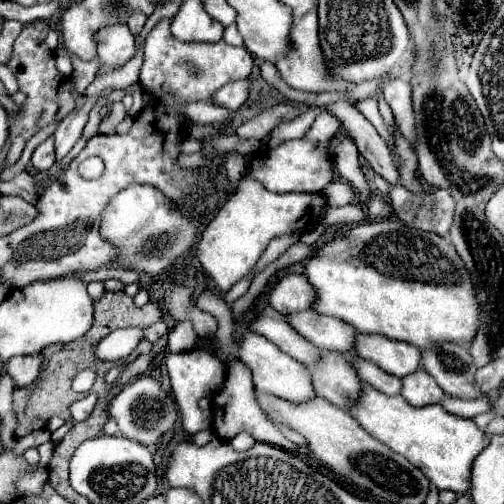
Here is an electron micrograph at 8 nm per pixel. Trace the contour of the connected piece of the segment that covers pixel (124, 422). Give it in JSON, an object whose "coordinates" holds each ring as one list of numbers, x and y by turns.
{"coordinates":[[144,376,134,380,132,384,124,386,108,404,108,416,116,420,118,430,122,436,136,440,144,446,156,444,166,432,174,428,176,422,176,402,172,400,170,390,166,390,160,380,152,376]]}

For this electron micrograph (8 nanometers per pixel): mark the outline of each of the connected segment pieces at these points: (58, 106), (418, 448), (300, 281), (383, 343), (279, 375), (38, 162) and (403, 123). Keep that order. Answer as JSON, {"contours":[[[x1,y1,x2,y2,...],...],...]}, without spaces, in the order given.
{"contours":[[[42,20,30,22,26,28,22,28,20,36,14,42,14,52,12,52,12,58,8,62,8,68,16,74,16,78,20,82,20,92,24,92,28,98,22,104,22,112,16,116,10,116,10,138,8,138,10,150,8,150,8,156,4,160,6,166,12,166,20,160,24,144,30,136,34,136,34,132,38,132,40,128,48,126,54,120,64,118,74,108,76,94,72,94,72,82,70,82,70,78,62,76,56,70,54,52,44,42,48,30,50,30,48,24]],[[364,384,360,400,352,408,352,416,364,424,368,434,416,464,438,490,452,490,456,494,466,494,470,490,472,460,490,444,490,436,470,418,444,412,440,404,414,408,402,396,386,396,368,384]],[[288,274,280,278,270,290,270,306,280,314,288,316,292,312,312,310,316,302,316,290,308,284,304,274]],[[360,334,356,342,356,350,352,354,364,356,378,364,384,372,404,378,416,370,420,370,420,356,422,350,408,344,390,340,386,336,376,334]],[[246,332,238,344,238,358,252,370,254,386,258,392,266,392,266,394,278,396,278,398,294,402,294,404,302,404,304,400,316,398,316,390,312,388,310,368,292,360,292,356,288,356,286,352,276,348,276,344,272,344,268,338,254,334,254,332]],[[46,138,40,146,36,146,32,154,32,164,36,170,50,170,54,164,54,140]],[[382,78,382,94,390,104,402,134,414,144,414,118,412,118,412,88,404,78]]]}

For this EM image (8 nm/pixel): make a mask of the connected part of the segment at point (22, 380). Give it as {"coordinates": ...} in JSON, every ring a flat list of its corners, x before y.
{"coordinates":[[30,354,30,356,16,356,8,362,6,366,8,374,16,380,18,386,30,386,38,380,42,372,42,356,40,354]]}

